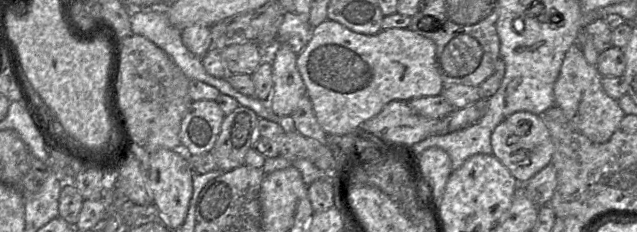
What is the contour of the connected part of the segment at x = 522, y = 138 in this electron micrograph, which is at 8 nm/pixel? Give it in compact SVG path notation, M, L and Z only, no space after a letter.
M518 111L493 130L490 138L492 155L495 156L518 181L525 184L552 160L554 145L550 132L541 116L526 111Z

